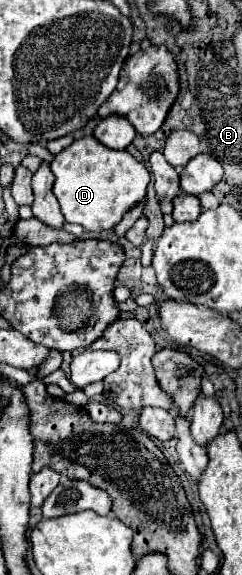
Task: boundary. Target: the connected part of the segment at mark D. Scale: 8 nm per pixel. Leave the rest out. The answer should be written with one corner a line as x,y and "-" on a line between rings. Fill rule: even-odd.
111,115
101,119
93,135
95,137
75,139
67,149
55,155
51,161
51,171
55,175
53,193
61,205
65,221
79,223
87,231
107,231
113,229
123,215
145,197
151,177
147,167
129,151
115,151
127,149
137,135
125,117

